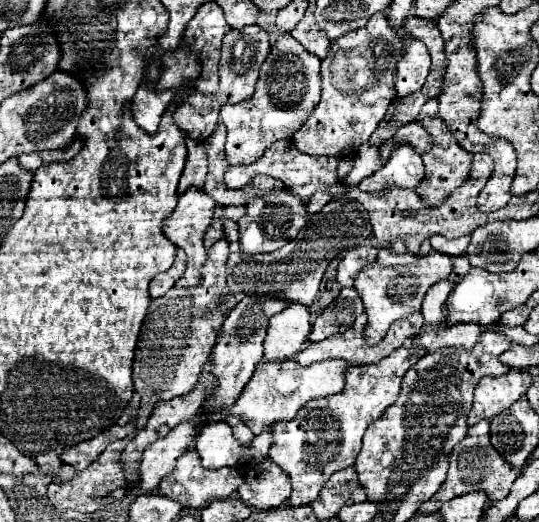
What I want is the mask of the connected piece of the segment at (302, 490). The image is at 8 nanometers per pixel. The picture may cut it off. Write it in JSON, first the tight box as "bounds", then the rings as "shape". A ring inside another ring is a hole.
{"bounds":[270,340,416,506],"shape":[[[412,340],[402,344],[380,362],[368,366],[350,366],[344,374],[346,384],[340,394],[328,398],[314,398],[298,410],[294,420],[278,422],[272,428],[270,458],[290,476],[292,506],[304,506],[314,502],[322,486],[334,472],[354,464],[368,424],[378,420],[382,412],[392,406],[392,402],[400,394],[404,374],[410,370],[412,364],[416,364],[410,348]]]}

